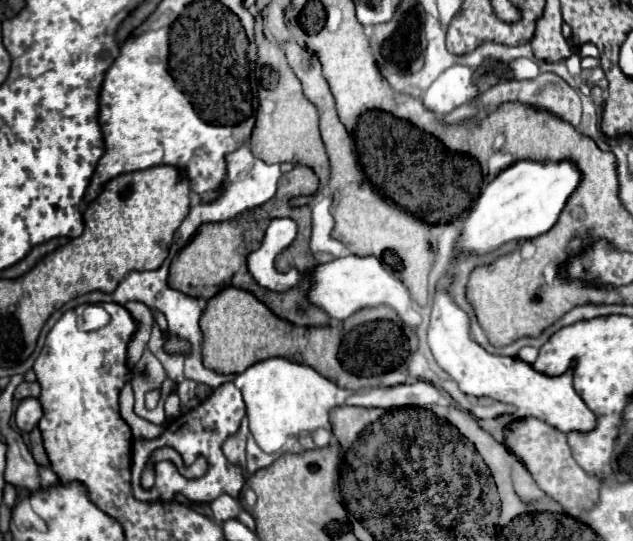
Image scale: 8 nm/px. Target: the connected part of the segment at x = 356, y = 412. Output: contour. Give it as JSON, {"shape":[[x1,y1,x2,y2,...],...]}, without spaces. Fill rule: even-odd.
{"shape":[[334,407,330,413,330,423,332,423,332,433,338,439,340,447,346,451,360,431,372,423,372,409,364,407]]}

